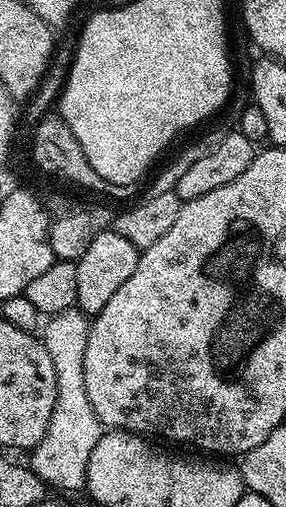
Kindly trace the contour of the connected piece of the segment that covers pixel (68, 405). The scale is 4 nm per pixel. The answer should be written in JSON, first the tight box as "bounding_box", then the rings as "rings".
{"bounding_box":[29,308,105,491],"rings":[[[78,308],[50,315],[41,330],[45,352],[49,352],[49,357],[53,359],[53,372],[57,372],[57,404],[53,404],[53,416],[49,416],[49,428],[45,428],[45,436],[41,436],[34,450],[30,451],[29,465],[44,487],[50,489],[52,486],[55,490],[82,491],[86,487],[89,456],[93,448],[97,448],[97,440],[105,433],[105,427],[97,420],[97,412],[93,412],[93,404],[89,404],[89,392],[85,392],[85,344],[89,344],[90,331],[88,315]]]}

